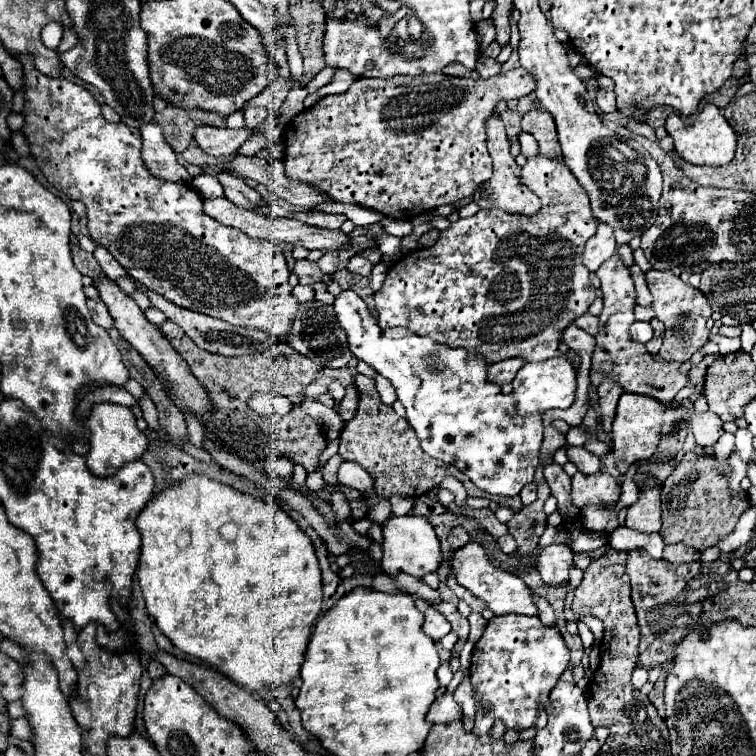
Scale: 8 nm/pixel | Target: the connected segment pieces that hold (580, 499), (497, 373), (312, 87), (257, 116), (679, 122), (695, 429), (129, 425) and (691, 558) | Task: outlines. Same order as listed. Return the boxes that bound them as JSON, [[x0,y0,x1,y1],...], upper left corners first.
[[571,472,621,508],[487,358,525,384],[307,66,335,92],[243,108,267,130],[665,104,737,166],[683,410,721,448],[85,402,149,476],[663,544,699,562]]

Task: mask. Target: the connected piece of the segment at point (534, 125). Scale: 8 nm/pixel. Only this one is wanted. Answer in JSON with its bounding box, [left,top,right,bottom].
[521,110,563,160]

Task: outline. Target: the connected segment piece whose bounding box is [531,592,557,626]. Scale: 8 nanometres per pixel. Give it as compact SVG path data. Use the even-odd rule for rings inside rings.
M531 592L533 594L533 600L535 600L535 606L539 608L539 620L545 624L545 626L551 626L551 624L557 624L557 618L555 618L555 612L553 612L553 608L551 608L551 604L545 600L545 598L541 598L541 596L537 596L535 592Z

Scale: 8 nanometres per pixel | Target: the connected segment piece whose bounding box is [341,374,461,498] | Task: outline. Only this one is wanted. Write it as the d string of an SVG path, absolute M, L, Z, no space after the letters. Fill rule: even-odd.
M357 374L353 380L361 398L359 398L357 414L349 422L345 422L345 428L341 432L341 458L347 462L357 462L365 470L373 468L369 474L373 476L375 492L379 496L389 498L393 494L403 494L403 496L417 498L437 488L441 480L449 474L461 480L461 476L457 476L455 466L435 460L421 450L419 438L415 436L415 430L407 424L407 420L401 418L397 424L395 420L397 414L393 412L391 406L385 406L379 400L379 394L371 378Z

